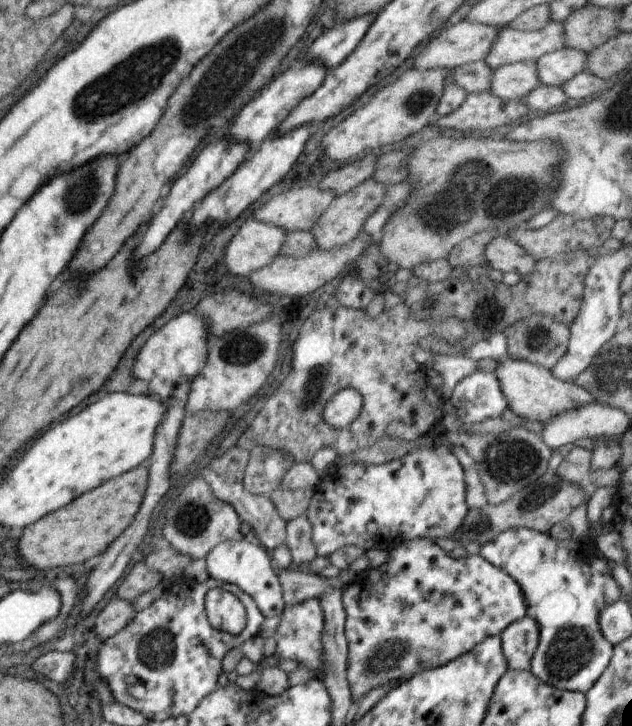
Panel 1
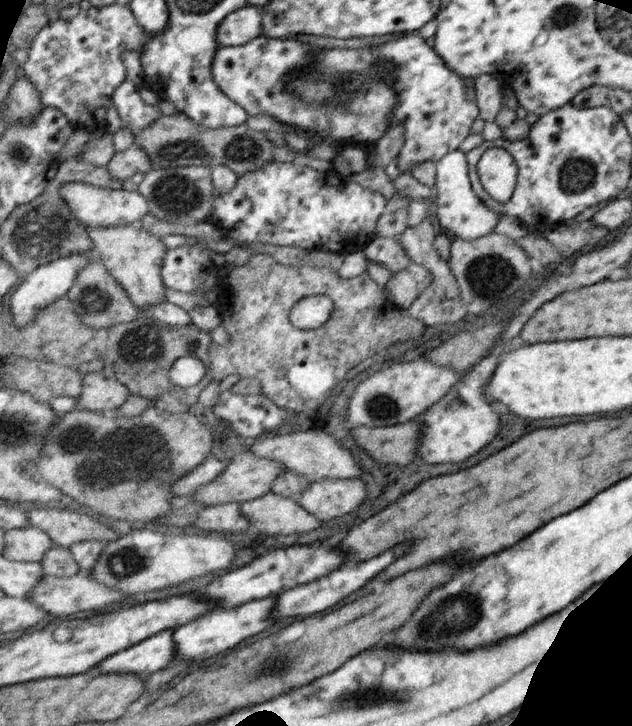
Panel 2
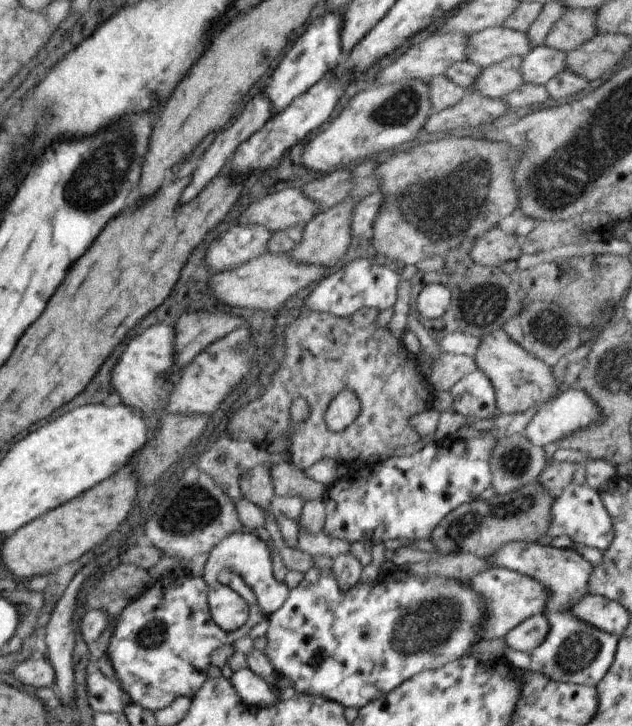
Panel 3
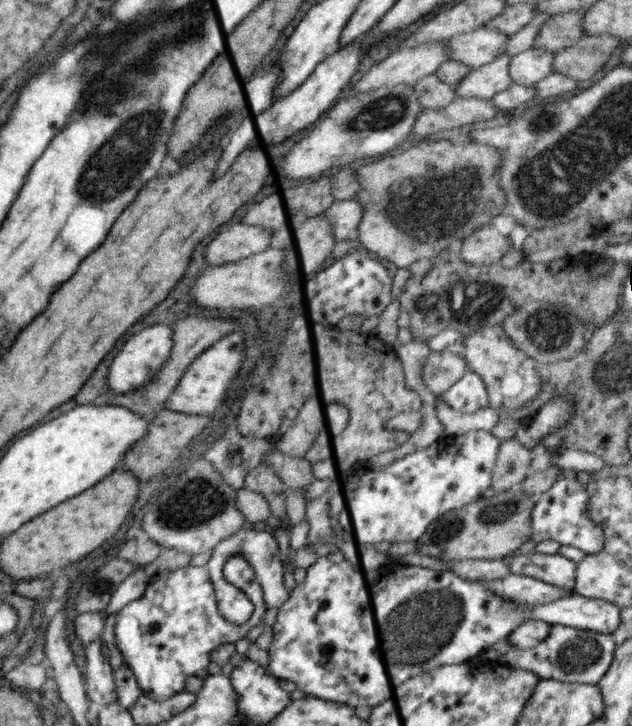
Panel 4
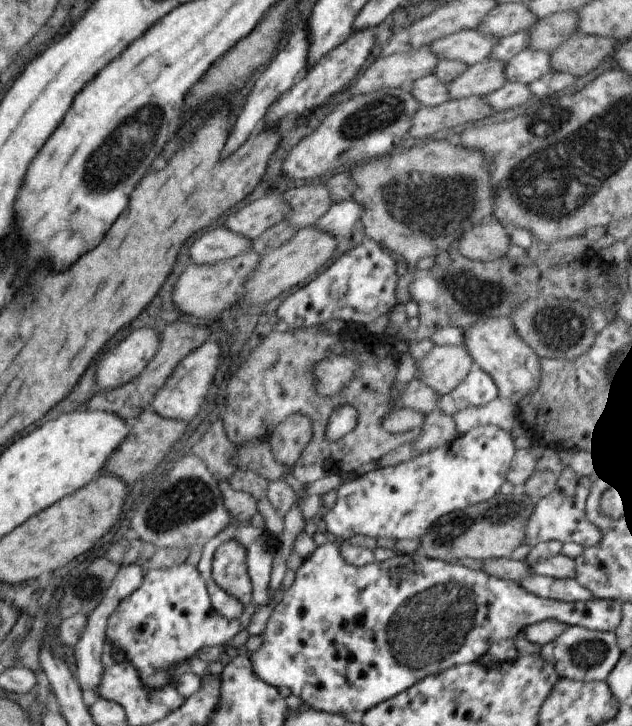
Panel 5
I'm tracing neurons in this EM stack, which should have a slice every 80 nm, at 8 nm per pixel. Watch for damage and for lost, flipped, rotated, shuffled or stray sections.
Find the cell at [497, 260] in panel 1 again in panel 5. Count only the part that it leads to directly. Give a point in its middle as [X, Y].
[485, 243]

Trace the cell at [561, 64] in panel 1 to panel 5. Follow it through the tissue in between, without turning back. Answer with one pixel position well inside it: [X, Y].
[529, 66]

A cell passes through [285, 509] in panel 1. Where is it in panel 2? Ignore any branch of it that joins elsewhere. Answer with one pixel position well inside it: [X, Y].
[386, 251]

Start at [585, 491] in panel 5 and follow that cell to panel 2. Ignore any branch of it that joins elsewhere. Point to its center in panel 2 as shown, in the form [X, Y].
[135, 113]

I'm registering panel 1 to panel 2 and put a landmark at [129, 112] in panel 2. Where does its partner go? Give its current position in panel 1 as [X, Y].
[589, 516]

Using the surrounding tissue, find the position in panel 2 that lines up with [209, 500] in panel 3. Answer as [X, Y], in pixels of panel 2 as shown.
[470, 282]

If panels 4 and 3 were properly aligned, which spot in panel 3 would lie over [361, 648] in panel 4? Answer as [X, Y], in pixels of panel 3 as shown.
[350, 651]

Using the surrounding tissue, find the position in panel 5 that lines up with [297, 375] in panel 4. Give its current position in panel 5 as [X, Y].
[284, 379]

